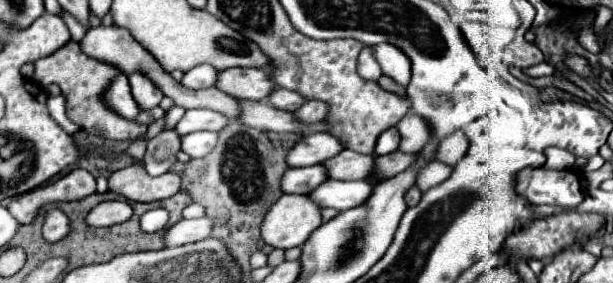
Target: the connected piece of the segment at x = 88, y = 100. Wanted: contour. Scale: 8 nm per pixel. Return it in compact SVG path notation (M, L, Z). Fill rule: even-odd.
M66 42L62 48L58 48L56 52L52 52L50 56L44 56L40 60L36 60L36 70L34 70L34 82L38 84L48 84L54 82L60 86L60 90L66 94L68 100L68 114L70 118L74 118L74 122L78 122L82 126L82 130L96 134L96 136L104 136L108 140L136 140L138 136L146 134L148 126L146 124L138 124L134 120L126 120L124 116L116 114L114 110L108 108L108 104L104 102L104 92L110 86L112 78L116 78L118 74L122 74L122 70L118 70L112 64L106 64L102 60L90 58L80 50L80 42Z

